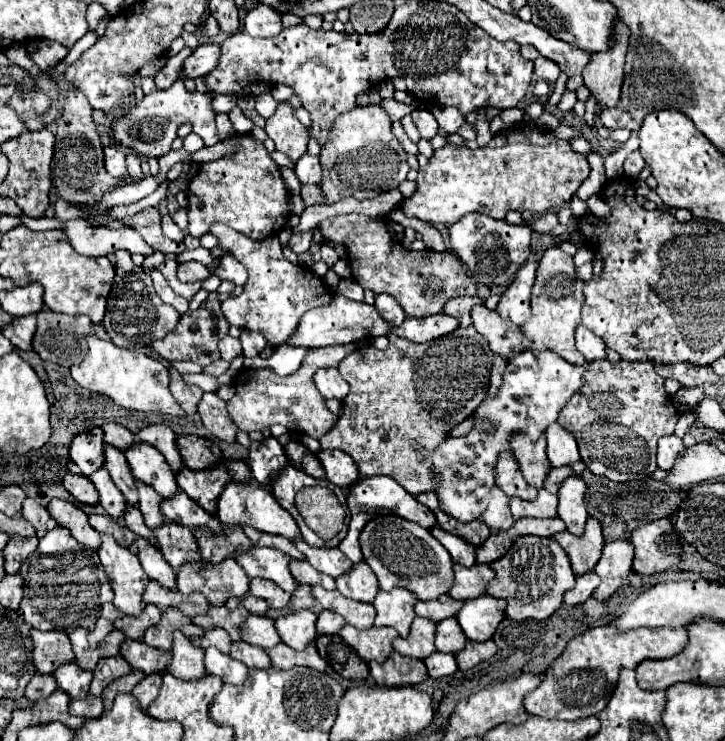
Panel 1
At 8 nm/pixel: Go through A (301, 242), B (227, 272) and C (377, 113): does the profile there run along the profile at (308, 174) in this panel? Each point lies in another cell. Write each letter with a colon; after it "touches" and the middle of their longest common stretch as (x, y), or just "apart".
A: apart
B: apart
C: touches (321, 169)

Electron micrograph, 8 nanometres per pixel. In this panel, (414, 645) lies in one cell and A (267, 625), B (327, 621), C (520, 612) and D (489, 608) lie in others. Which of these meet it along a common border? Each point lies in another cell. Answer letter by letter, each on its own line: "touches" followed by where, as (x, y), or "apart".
A: apart
B: apart
C: apart
D: apart

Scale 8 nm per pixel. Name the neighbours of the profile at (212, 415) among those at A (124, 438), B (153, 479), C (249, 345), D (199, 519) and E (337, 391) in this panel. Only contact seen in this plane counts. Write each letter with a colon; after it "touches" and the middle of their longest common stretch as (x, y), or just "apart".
A: apart
B: apart
C: apart
D: apart
E: apart

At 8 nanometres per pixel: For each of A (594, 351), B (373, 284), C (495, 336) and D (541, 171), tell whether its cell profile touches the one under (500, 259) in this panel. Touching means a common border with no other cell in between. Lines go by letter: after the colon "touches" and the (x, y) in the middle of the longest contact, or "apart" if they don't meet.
A: apart
B: touches (465, 265)
C: apart
D: touches (480, 213)

